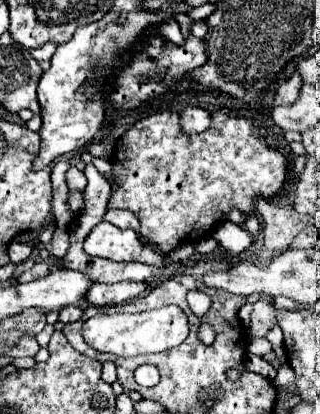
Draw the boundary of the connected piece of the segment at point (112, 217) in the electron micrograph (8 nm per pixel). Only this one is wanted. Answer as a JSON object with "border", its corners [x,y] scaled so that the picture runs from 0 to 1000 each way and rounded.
{"border":[[[334,507],[334,517],[322,527],[347,541],[359,541],[366,551],[416,551],[441,570],[434,527],[422,517],[409,517],[403,507]]]}

